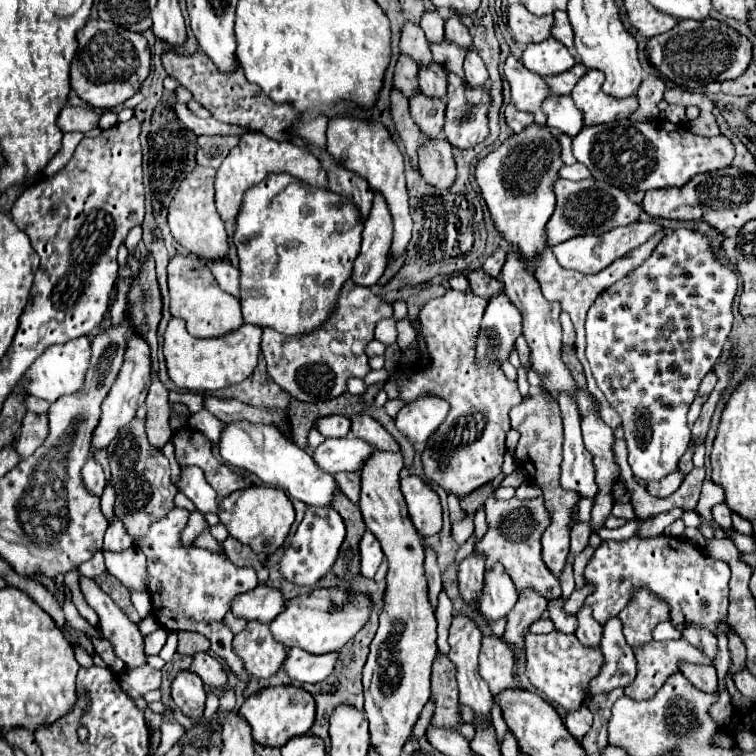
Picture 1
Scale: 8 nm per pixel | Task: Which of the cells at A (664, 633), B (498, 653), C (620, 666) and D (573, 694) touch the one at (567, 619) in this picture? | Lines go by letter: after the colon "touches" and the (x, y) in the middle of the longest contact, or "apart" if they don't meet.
A: apart
B: apart
C: apart
D: touches (563, 631)

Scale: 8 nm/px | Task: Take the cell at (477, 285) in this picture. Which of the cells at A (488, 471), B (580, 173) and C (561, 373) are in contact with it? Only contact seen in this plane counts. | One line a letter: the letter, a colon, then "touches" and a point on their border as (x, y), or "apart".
A: touches (478, 295)
B: apart
C: touches (501, 284)

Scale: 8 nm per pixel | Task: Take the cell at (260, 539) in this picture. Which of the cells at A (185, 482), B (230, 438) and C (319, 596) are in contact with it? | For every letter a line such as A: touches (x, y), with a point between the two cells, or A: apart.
A: touches (218, 507)
B: touches (278, 488)
C: apart

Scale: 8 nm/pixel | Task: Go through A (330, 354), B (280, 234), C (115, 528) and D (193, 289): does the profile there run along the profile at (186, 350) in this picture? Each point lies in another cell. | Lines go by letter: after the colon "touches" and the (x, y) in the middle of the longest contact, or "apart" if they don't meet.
A: touches (260, 341)
B: touches (254, 324)
C: apart
D: touches (194, 335)

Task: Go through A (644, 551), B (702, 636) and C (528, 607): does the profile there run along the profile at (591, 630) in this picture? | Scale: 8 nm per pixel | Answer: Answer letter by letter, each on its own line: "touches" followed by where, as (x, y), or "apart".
A: touches (592, 615)
B: apart
C: apart

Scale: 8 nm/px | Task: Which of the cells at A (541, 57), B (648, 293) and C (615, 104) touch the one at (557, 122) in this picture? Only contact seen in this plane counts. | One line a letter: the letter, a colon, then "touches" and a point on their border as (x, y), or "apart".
A: apart
B: apart
C: touches (579, 108)

